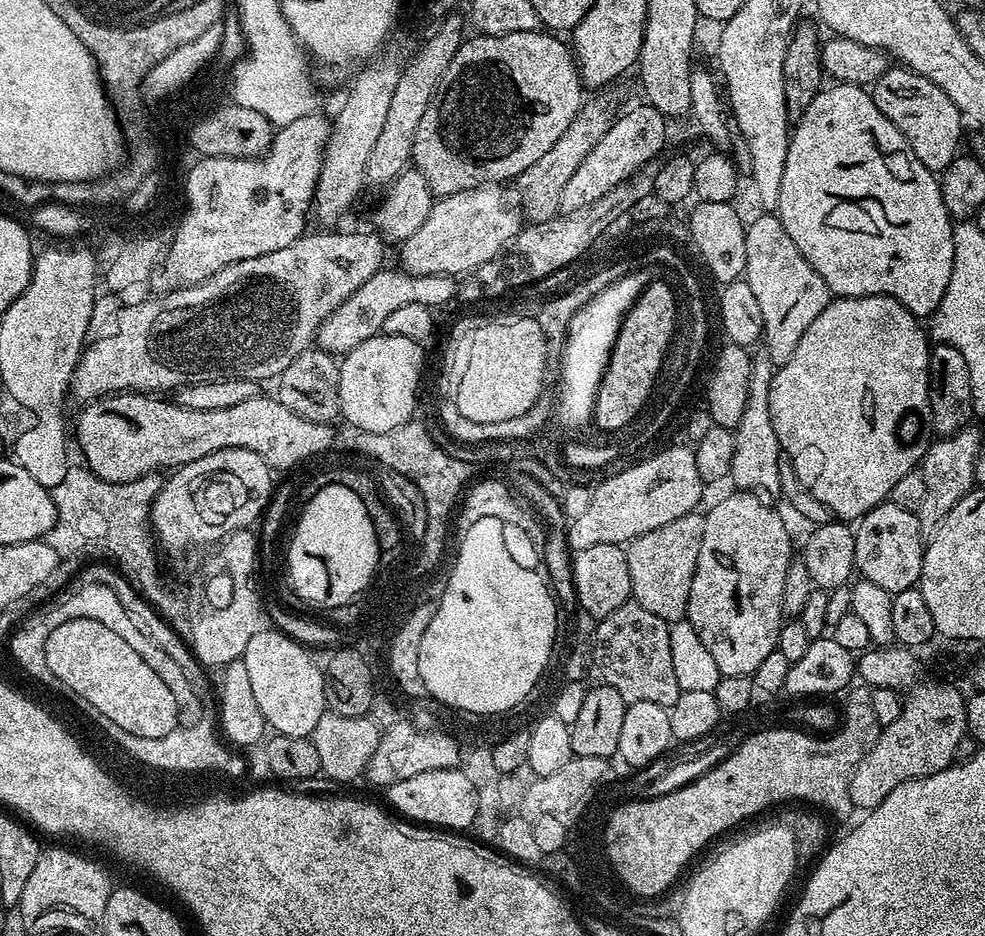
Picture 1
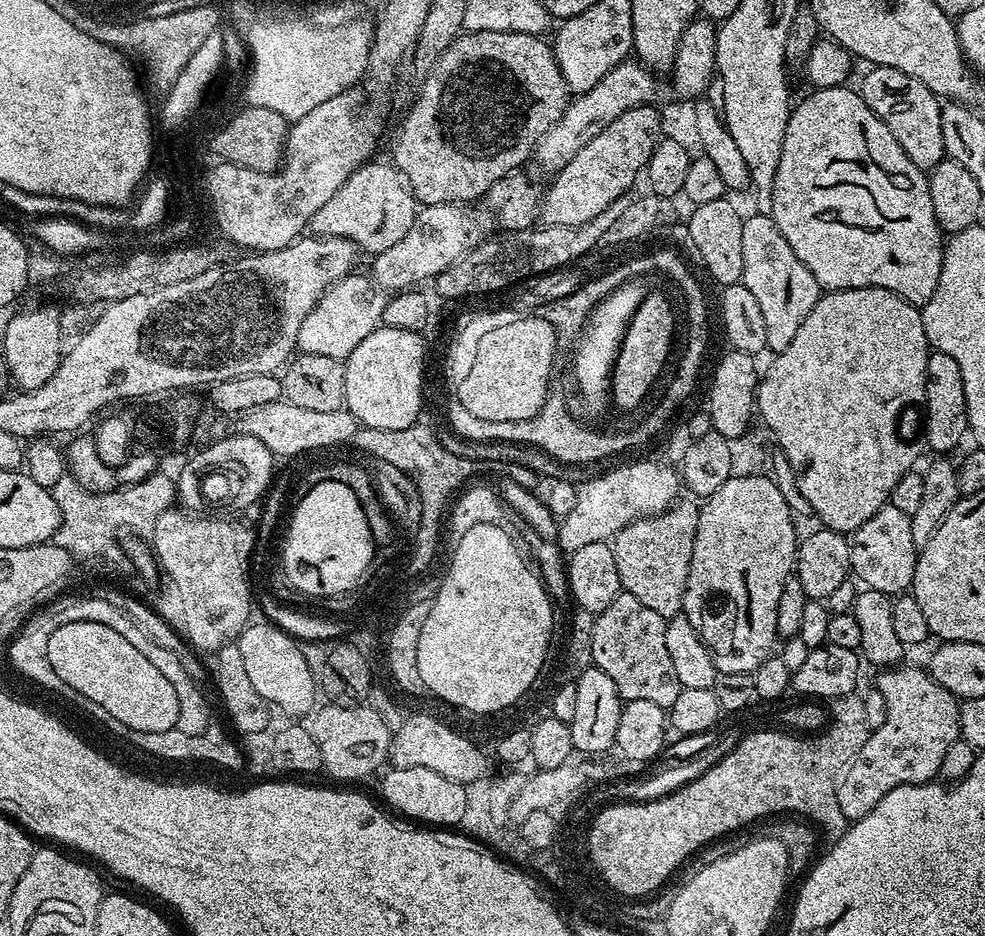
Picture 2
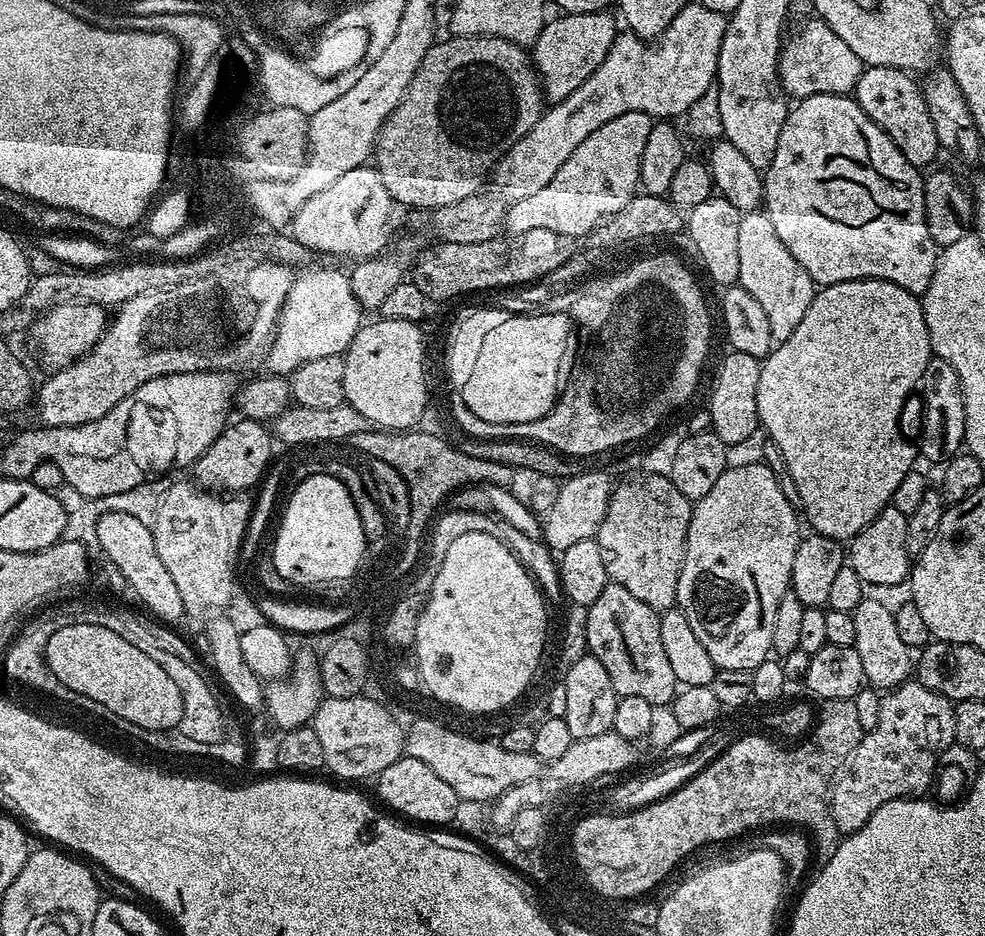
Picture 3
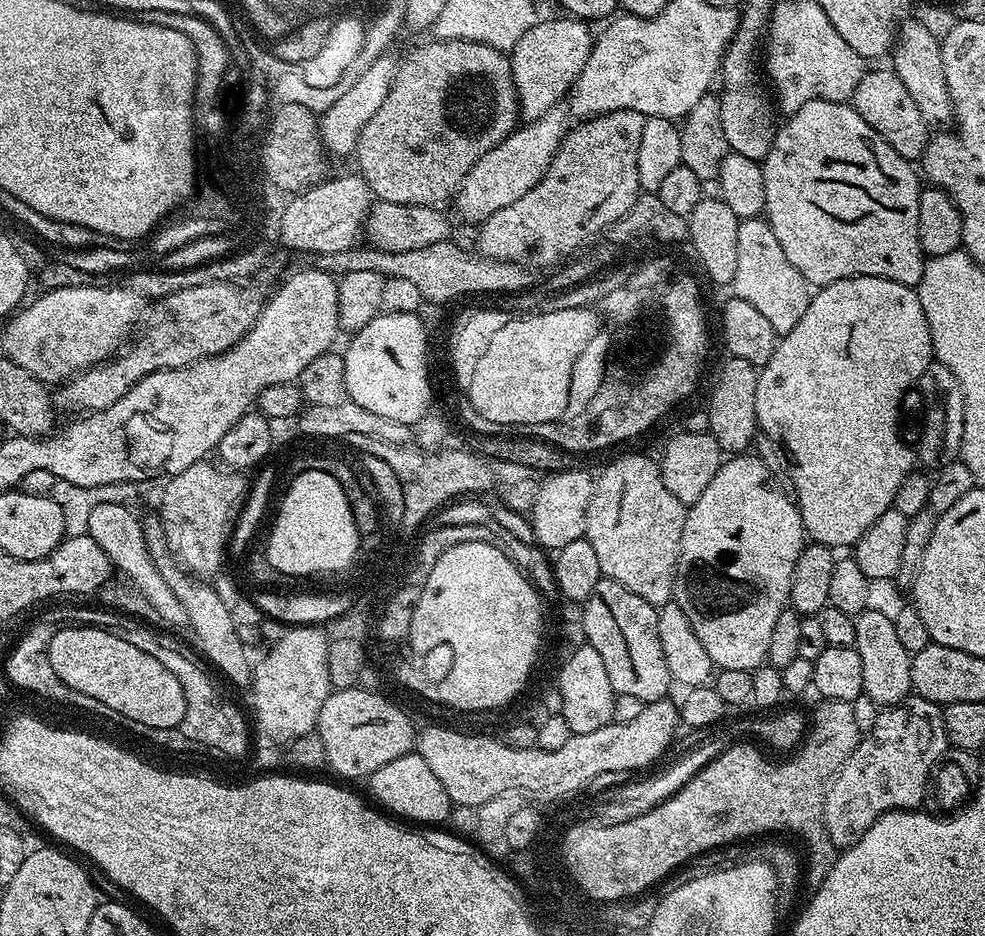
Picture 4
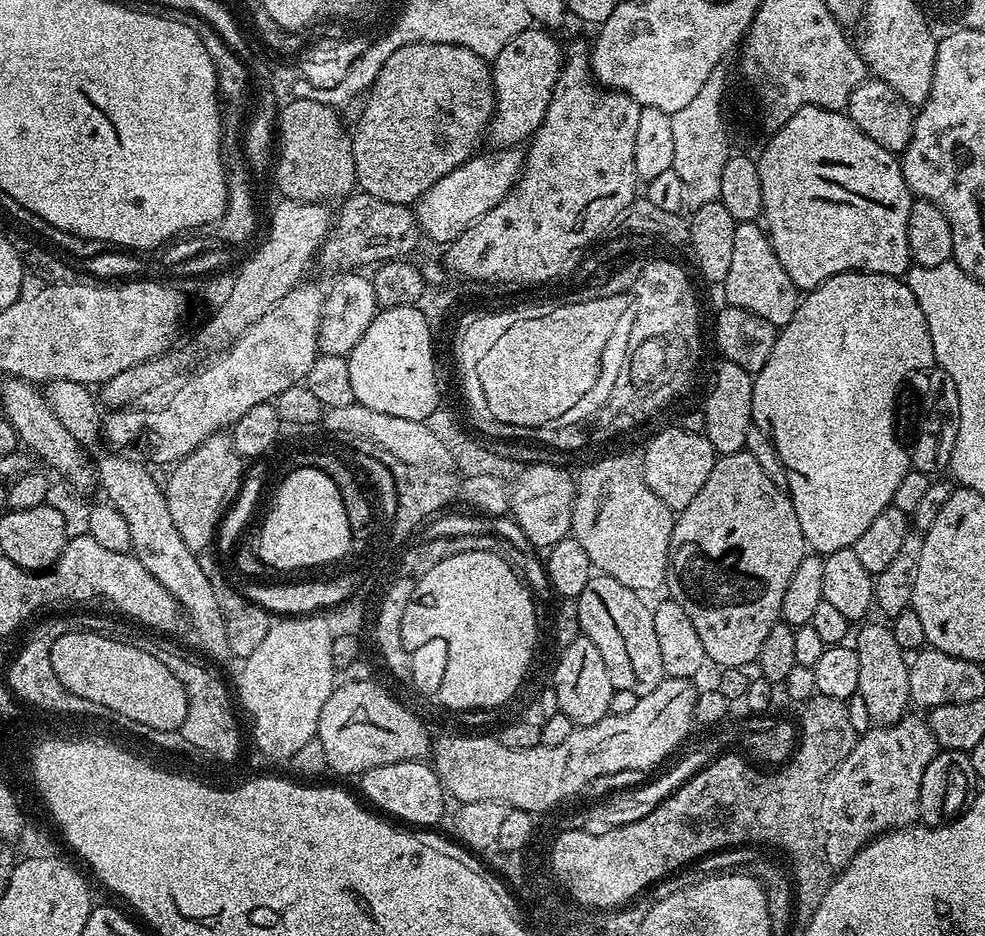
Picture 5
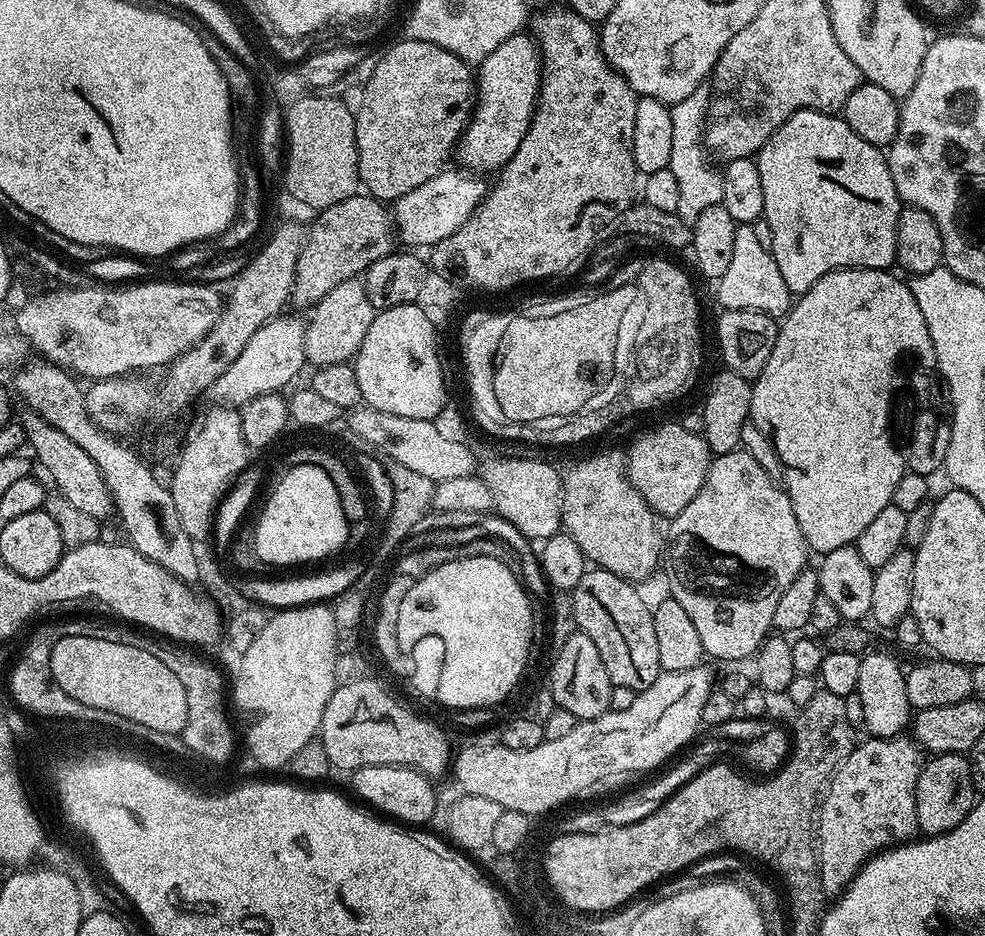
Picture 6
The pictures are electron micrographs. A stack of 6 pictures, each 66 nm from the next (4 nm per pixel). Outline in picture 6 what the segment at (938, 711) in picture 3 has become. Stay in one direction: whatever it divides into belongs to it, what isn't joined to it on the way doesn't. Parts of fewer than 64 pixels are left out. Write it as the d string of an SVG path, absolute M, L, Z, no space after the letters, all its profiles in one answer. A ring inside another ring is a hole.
M901 734L890 738L864 738L856 749L842 762L842 766L828 783L828 791L818 809L818 843L816 858L820 862L820 881L825 893L839 894L856 877L861 866L877 852L909 843L918 832L916 787L922 767L922 749L915 739Z

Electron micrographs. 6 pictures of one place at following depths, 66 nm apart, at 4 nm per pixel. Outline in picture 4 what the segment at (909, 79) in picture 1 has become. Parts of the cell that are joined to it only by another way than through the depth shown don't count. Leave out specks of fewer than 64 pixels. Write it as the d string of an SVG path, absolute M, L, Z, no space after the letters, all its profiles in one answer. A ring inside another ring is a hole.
M891 67L865 71L862 82L858 82L854 89L850 103L855 112L862 114L866 126L870 126L883 140L890 142L890 146L894 146L894 150L898 150L902 158L919 161L930 139L930 126L922 118L918 102L910 98L910 90L902 86L902 78L898 78Z

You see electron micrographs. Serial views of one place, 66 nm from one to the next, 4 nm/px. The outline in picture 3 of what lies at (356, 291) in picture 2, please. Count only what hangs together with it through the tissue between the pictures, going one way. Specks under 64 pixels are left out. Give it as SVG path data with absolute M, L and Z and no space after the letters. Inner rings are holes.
M321 267L303 271L293 281L280 314L280 323L276 325L276 337L266 357L267 371L272 374L291 374L298 366L302 366L302 362L347 352L354 334L358 334L362 326L360 315L362 309L347 271Z

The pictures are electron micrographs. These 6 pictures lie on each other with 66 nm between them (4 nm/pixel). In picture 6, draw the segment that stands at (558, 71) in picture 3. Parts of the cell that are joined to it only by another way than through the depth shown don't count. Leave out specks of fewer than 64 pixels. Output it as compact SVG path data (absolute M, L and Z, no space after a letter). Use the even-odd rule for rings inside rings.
M523 31L506 38L478 65L474 76L476 98L472 118L464 127L454 153L455 159L460 159L467 171L473 174L496 174L506 166L506 162L510 162L510 158L514 158L514 150L518 150L522 138L526 138L526 130L532 125L536 100L540 97L541 71L540 46Z

